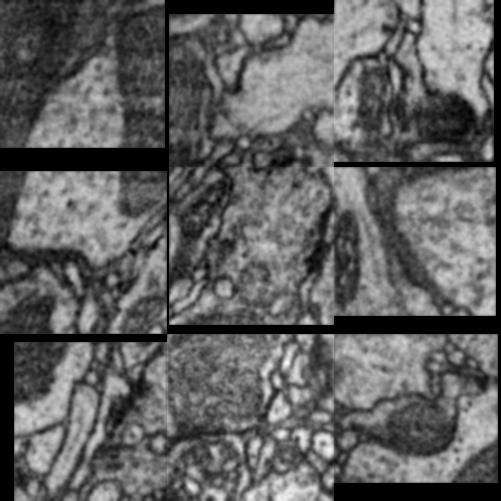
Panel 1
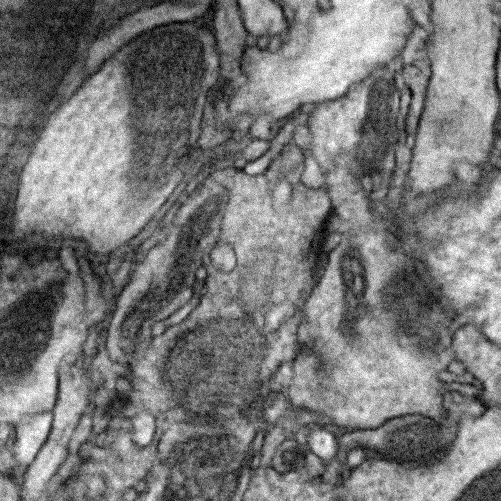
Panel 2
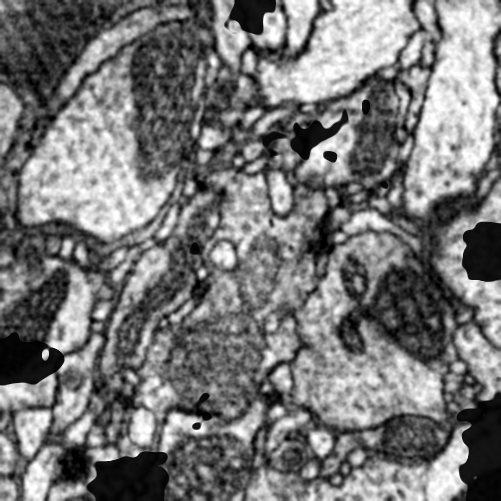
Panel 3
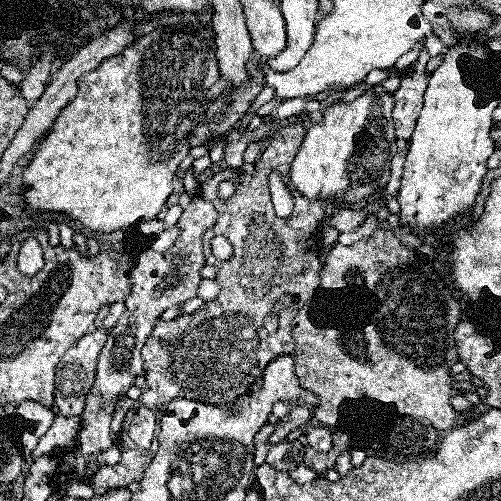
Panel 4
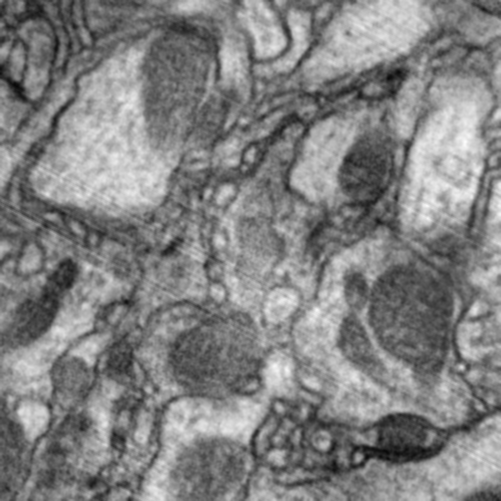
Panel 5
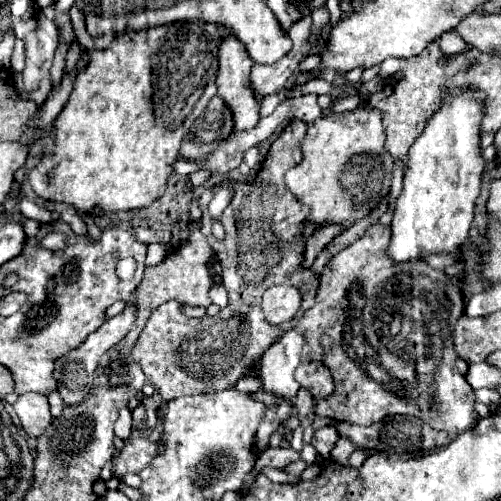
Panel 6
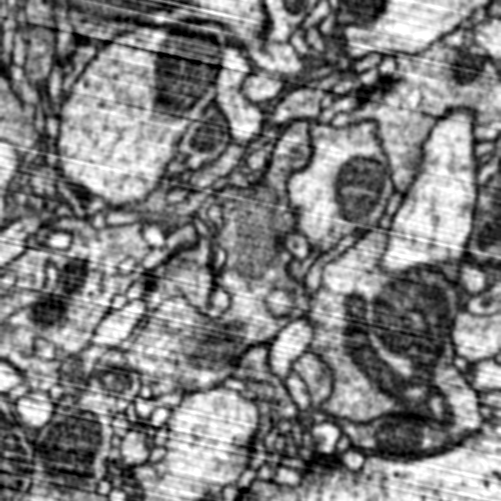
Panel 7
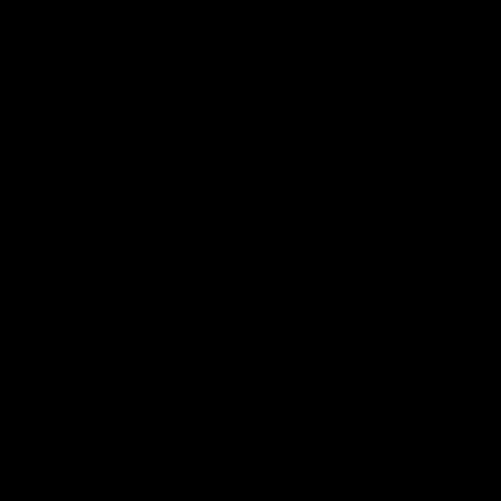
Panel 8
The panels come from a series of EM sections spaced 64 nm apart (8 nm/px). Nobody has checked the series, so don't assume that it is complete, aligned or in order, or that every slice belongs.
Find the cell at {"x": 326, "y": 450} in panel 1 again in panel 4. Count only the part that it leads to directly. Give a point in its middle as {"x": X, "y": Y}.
{"x": 320, "y": 438}

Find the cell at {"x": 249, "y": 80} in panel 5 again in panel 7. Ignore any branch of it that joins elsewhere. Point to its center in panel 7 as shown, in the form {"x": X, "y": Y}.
{"x": 246, "y": 122}

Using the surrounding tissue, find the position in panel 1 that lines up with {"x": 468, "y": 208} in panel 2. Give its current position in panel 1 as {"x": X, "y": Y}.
{"x": 463, "y": 189}

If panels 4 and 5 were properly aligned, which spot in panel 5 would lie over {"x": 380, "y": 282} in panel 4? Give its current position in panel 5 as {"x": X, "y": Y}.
{"x": 380, "y": 282}

